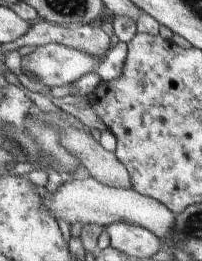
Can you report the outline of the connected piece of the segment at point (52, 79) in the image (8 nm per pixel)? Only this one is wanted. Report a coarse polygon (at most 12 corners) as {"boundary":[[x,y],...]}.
{"boundary":[[58,43],[22,57],[23,73],[49,88],[95,71],[94,57]]}

